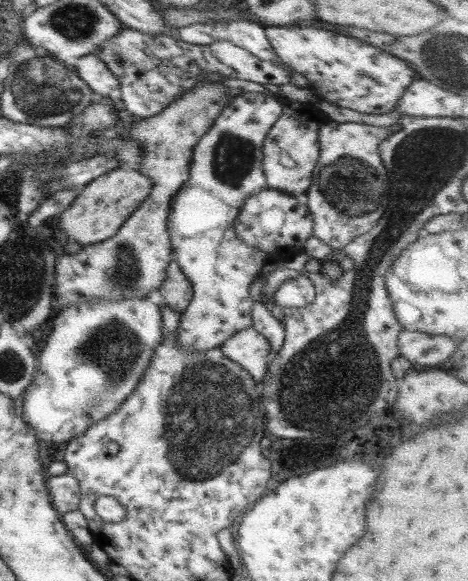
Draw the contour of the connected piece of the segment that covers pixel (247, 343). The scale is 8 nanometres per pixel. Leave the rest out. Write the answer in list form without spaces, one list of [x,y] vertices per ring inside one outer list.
[[[248,327],[228,337],[219,347],[224,356],[228,356],[228,359],[249,371],[257,383],[260,383],[260,387],[266,382],[264,377],[268,375],[270,362],[268,336],[258,333],[253,327]]]

